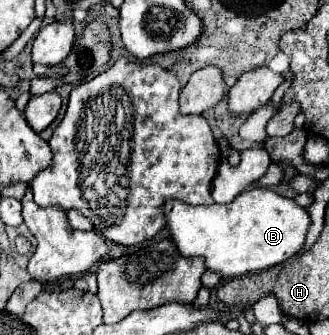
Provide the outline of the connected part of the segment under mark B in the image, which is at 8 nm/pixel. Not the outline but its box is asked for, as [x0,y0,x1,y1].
[163,187,309,279]

